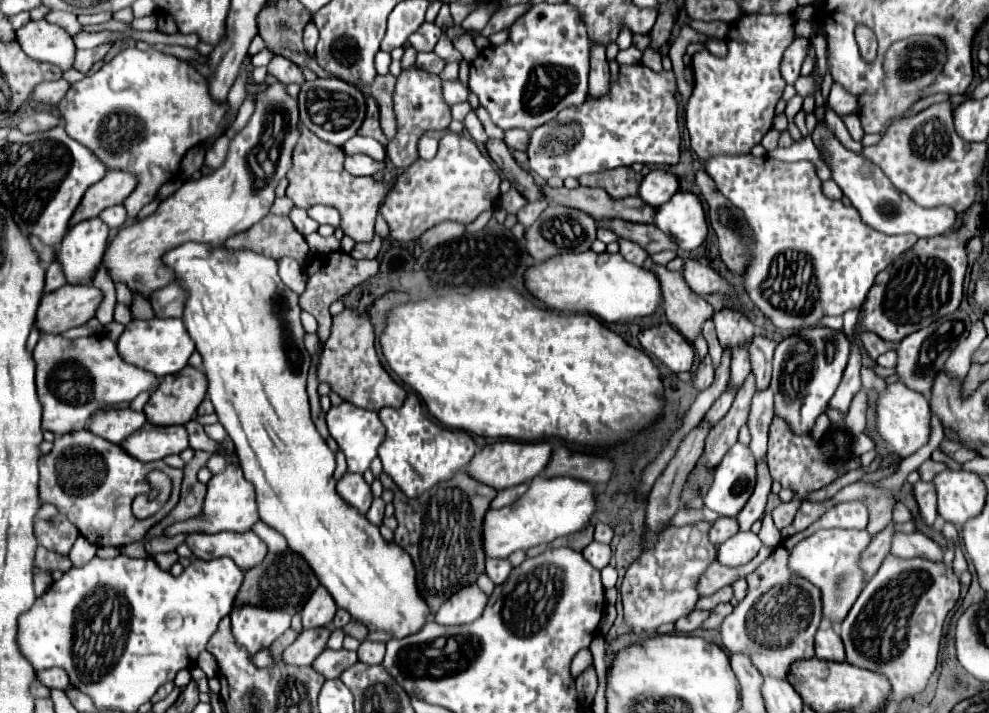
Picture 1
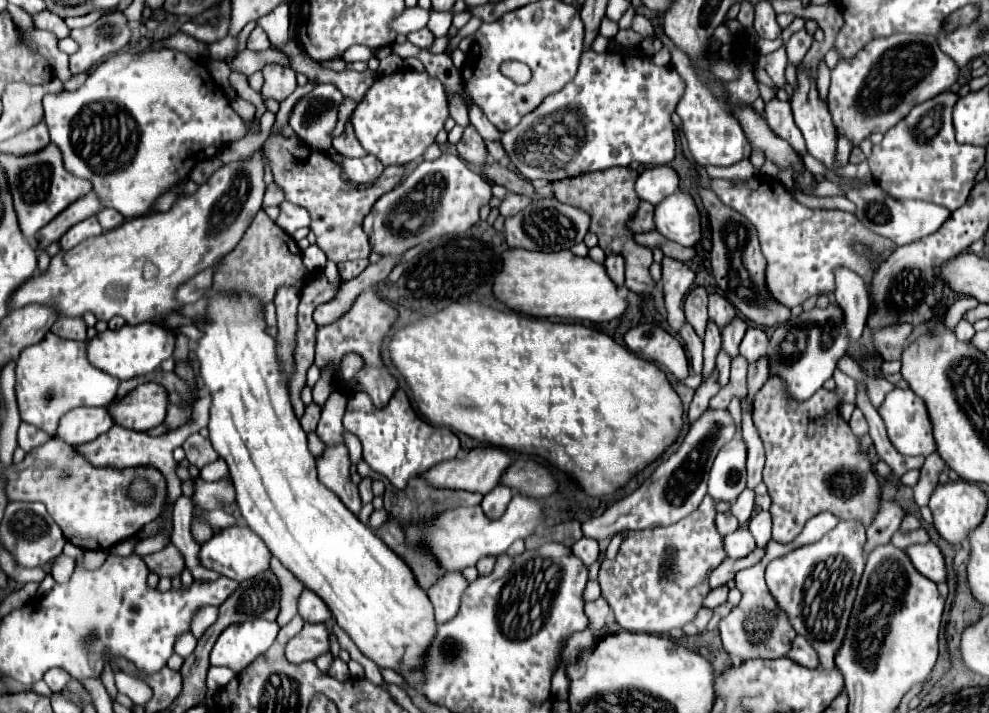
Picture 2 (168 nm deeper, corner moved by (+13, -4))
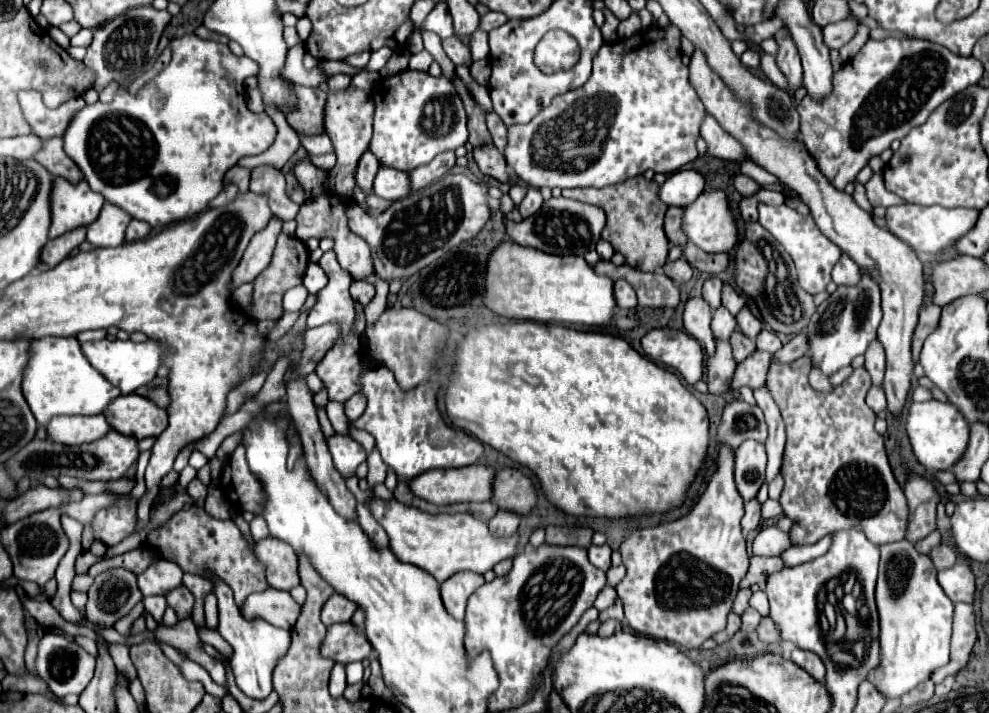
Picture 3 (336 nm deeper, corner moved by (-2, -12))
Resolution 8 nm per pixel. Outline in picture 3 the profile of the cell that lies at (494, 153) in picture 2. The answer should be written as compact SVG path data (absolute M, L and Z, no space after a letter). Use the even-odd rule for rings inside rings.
M492 112L486 120L488 120L488 130L490 130L490 134L492 134L494 146L496 146L500 152L504 152L504 148L506 148L506 144L508 144L508 128L506 128L504 122L500 120L500 116L494 114L494 112Z

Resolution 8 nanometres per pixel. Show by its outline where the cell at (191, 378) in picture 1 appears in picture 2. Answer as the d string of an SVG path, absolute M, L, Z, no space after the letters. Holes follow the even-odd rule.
M143 384L127 392L123 398L115 398L107 406L115 424L145 432L159 426L167 412L167 392L159 384Z

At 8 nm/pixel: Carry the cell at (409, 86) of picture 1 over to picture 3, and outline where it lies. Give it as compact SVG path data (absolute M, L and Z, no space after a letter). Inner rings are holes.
M404 70L392 78L380 78L372 88L372 98L376 104L374 110L374 136L370 142L370 152L388 168L410 172L422 164L432 162L442 152L456 150L468 142L466 112L456 88L444 76L430 76L428 72Z

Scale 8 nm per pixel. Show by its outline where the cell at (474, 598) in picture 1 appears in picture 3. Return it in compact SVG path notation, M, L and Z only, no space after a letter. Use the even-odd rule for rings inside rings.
M460 572L460 574L454 574L452 578L448 578L440 586L442 602L444 602L444 608L448 610L448 614L456 620L462 620L464 612L466 612L468 596L482 584L484 584L484 578L476 572Z

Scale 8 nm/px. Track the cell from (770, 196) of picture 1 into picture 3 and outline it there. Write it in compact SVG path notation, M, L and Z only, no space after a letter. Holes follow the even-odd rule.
M758 204L758 222L784 246L784 250L794 260L798 282L800 282L802 290L808 290L808 294L814 294L814 296L820 292L826 292L826 286L832 282L830 272L836 266L836 262L840 260L842 250L818 230L814 218L810 214L796 212L786 204L782 204L782 206Z

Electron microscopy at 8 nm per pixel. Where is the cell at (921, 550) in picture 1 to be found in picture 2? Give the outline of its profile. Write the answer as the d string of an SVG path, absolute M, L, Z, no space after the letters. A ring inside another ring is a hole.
M933 542L909 546L909 548L907 548L907 556L911 558L913 566L915 566L923 576L927 576L929 580L933 580L935 584L947 580L947 568L945 568L943 554L941 554L941 550L939 550Z

